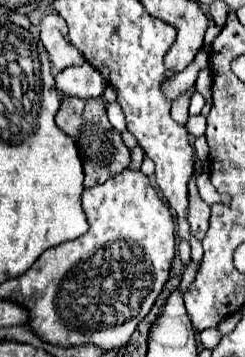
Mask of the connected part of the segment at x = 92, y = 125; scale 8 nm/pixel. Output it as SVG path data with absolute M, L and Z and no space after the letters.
M63 96L55 122L63 132L67 132L75 140L75 144L79 148L79 156L83 160L83 170L85 170L85 188L97 186L97 184L121 174L129 166L129 160L131 160L129 148L123 144L121 134L107 120L103 98L83 100L83 98L75 98L75 96Z

